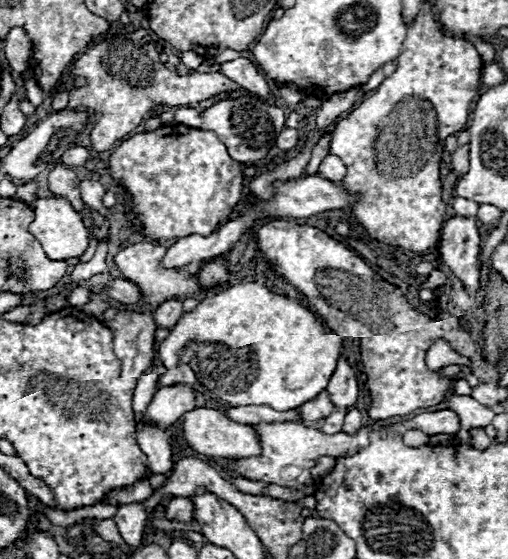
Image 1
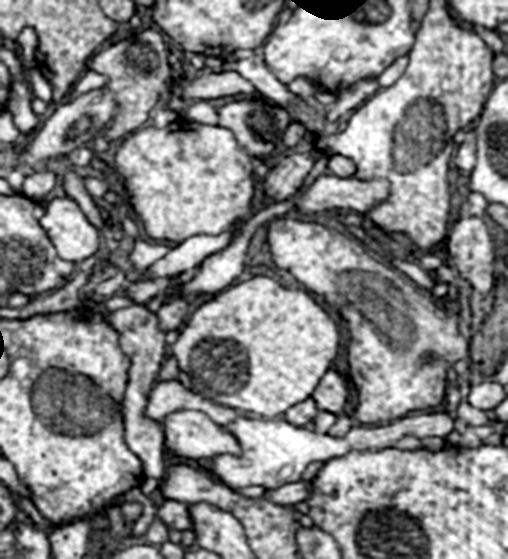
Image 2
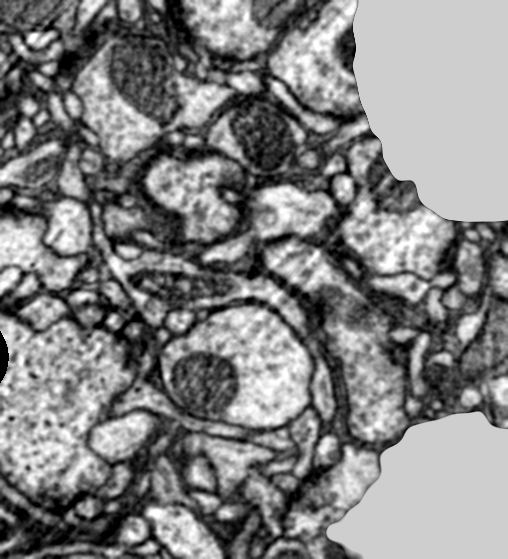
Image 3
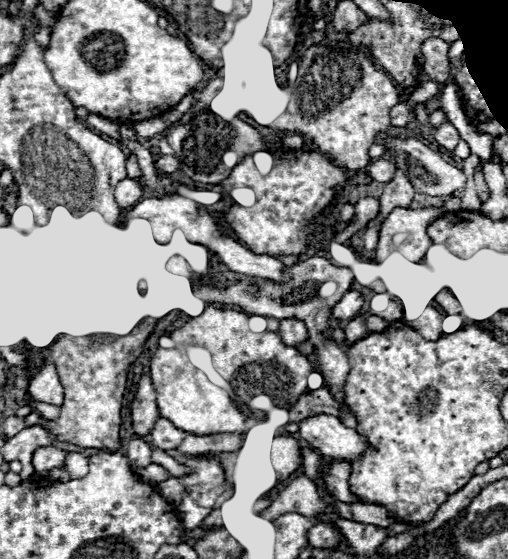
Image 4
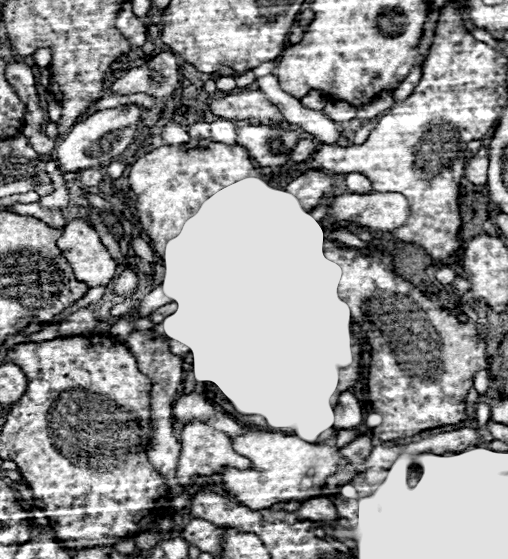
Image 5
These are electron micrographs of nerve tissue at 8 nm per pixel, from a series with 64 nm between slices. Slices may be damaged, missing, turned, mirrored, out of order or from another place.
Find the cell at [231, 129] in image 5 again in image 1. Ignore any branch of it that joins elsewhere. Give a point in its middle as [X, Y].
[189, 117]

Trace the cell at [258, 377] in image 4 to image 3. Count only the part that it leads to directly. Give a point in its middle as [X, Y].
[241, 366]

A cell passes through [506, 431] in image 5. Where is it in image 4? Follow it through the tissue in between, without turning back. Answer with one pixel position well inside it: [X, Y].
[21, 448]

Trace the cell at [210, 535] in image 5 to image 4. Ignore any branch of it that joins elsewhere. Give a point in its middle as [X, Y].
[322, 537]

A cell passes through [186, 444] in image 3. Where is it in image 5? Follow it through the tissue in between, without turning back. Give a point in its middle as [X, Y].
[205, 452]

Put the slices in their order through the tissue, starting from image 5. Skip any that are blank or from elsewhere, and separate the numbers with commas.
5, 2, 1, 4, 3

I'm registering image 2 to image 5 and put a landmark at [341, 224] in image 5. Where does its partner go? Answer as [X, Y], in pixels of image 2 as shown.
[325, 207]

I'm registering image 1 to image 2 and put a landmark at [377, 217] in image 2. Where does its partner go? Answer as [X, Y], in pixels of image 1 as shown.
[367, 220]

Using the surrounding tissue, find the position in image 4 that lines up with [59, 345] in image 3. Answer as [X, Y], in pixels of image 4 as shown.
[408, 354]

